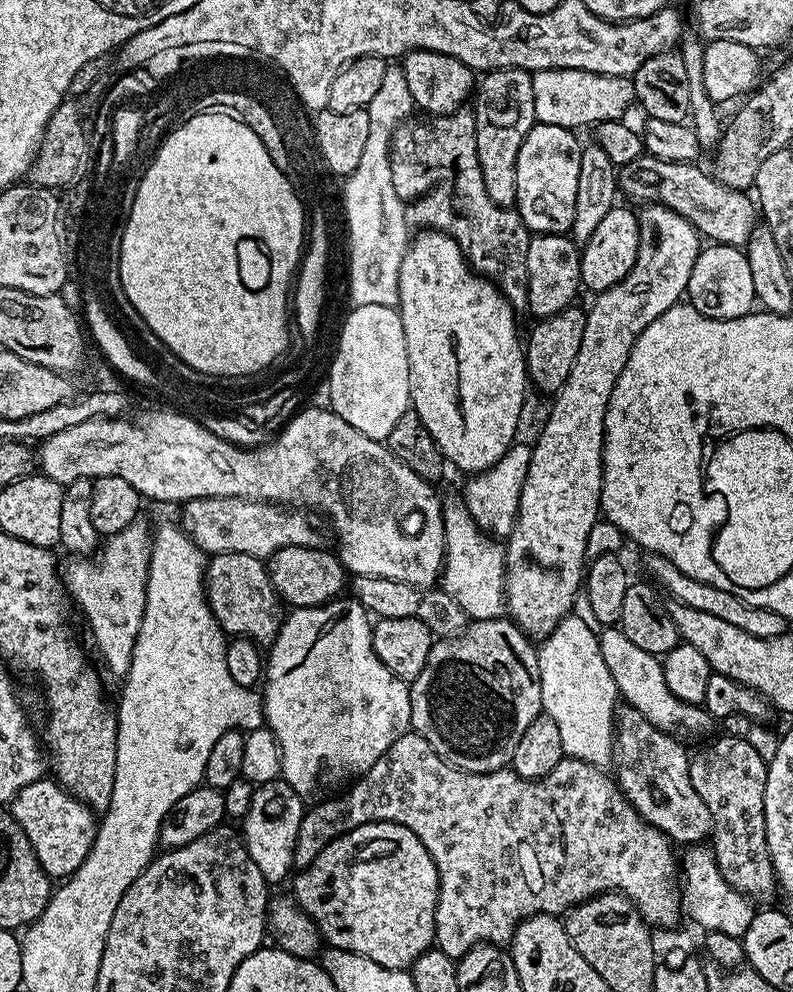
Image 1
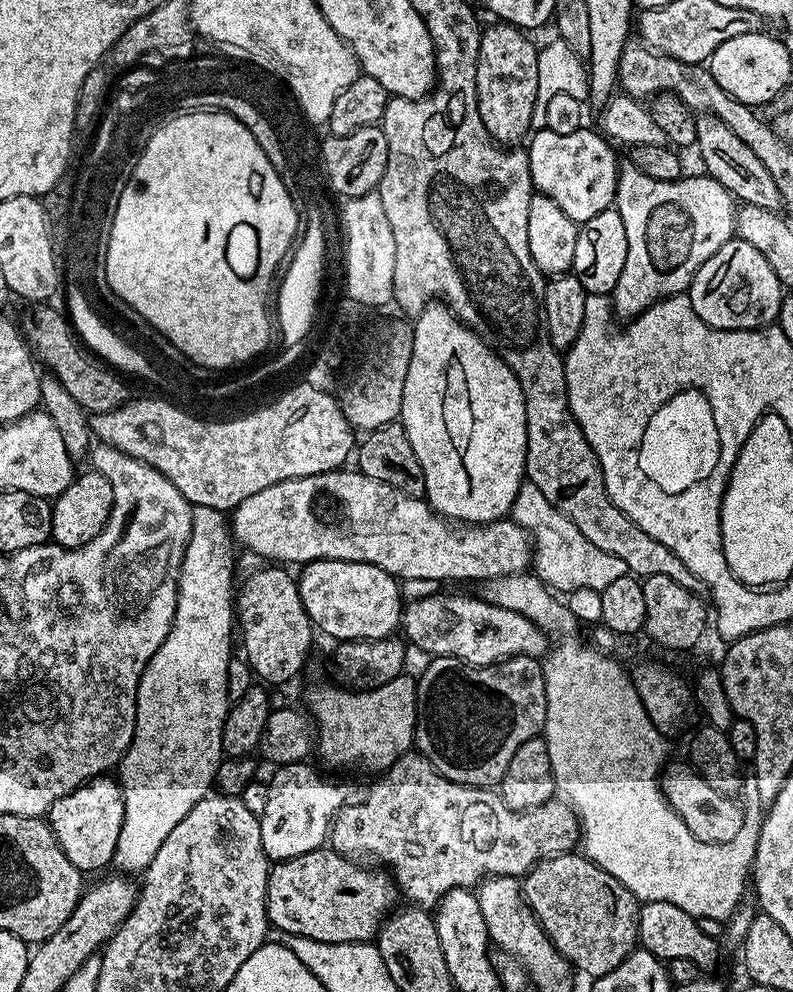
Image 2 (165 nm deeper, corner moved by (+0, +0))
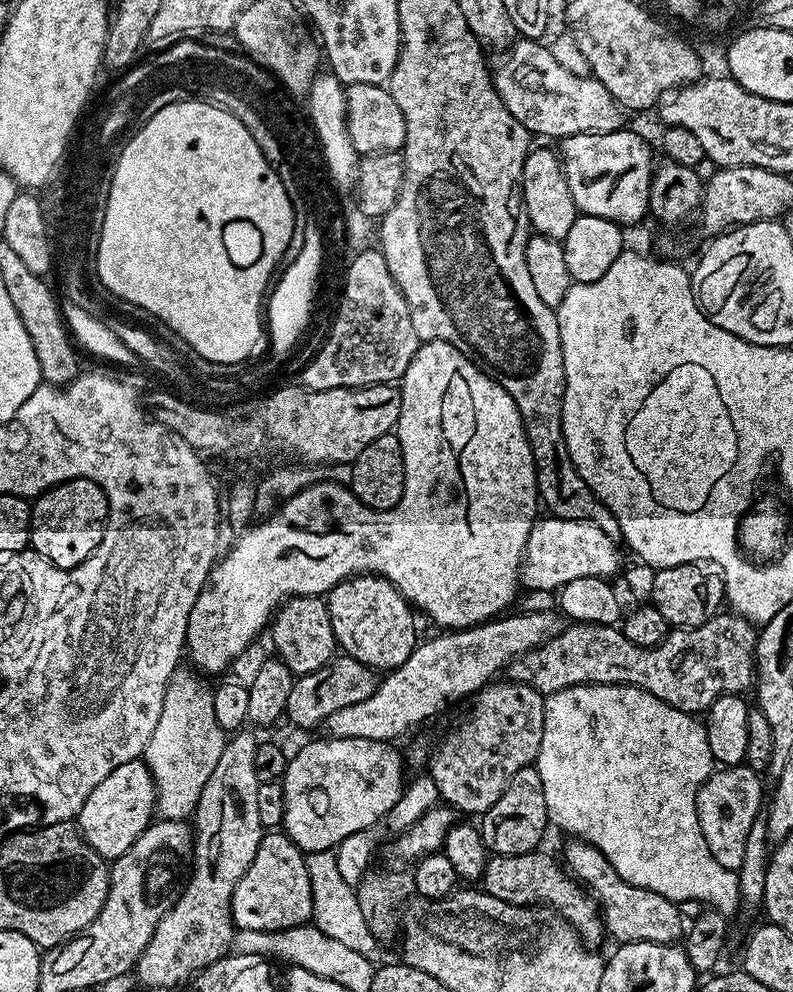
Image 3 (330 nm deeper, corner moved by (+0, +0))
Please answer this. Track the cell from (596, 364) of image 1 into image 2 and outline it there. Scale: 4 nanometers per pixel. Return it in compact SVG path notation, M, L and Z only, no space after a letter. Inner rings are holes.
M630 162L619 165L614 207L622 218L622 226L626 226L628 249L626 266L622 266L622 274L610 294L610 303L613 313L621 321L633 320L651 304L656 304L668 296L687 293L698 269L718 250L722 250L726 241L733 239L736 231L737 201L728 193L726 186L719 184L713 176L699 175L684 174L678 180L655 180Z

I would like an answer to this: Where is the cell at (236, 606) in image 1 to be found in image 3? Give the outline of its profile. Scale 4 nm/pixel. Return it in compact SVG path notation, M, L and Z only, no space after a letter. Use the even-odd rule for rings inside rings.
M292 596L285 604L276 609L270 621L270 633L272 632L272 644L276 647L275 655L281 662L292 670L293 677L299 678L310 674L315 668L321 668L331 662L337 655L337 647L334 645L332 635L334 626L330 622L330 610L327 603L318 596Z

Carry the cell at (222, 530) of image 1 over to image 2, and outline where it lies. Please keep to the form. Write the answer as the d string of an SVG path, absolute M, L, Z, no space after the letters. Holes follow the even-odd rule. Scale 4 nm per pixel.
M358 470L323 472L302 478L290 478L258 494L250 494L230 512L230 531L233 541L249 548L256 556L265 556L265 561L279 562L284 566L303 566L315 560L337 560L338 562L366 562L386 570L386 574L404 580L484 580L495 582L501 576L523 573L532 563L533 541L529 531L511 518L493 520L491 524L462 524L449 522L432 511L427 499L412 494L398 495L395 488L386 486L374 478L366 478ZM319 496L333 496L340 500L340 521L328 524L316 513Z

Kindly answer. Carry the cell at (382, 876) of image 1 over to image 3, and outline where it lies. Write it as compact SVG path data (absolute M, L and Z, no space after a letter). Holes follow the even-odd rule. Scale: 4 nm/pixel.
M269 831L258 846L258 854L254 854L254 862L250 862L246 874L238 878L238 886L234 886L232 923L236 928L277 932L307 924L311 919L311 882L305 853L283 831Z

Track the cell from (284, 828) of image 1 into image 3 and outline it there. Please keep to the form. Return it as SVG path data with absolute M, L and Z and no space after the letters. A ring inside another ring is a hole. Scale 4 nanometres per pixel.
M366 738L323 739L293 751L282 777L286 802L282 831L305 854L335 849L350 834L378 823L406 787L402 752L391 743Z

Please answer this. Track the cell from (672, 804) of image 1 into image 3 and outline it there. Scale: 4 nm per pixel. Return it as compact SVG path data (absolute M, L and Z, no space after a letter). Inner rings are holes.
M737 764L735 766L724 766L719 770L713 771L712 776L710 778L706 778L706 782L702 782L702 786L698 790L698 794L696 795L696 809L698 810L698 826L702 826L702 838L706 838L706 846L710 850L710 854L714 854L714 858L719 864L722 866L726 866L727 868L733 870L739 870L742 866L742 857L746 854L746 836L750 834L750 826L754 826L754 822L758 819L761 819L762 816L762 804L760 808L760 802L765 801L766 792L764 796L764 784L762 781L761 773L755 772L753 768L748 767L747 764Z

